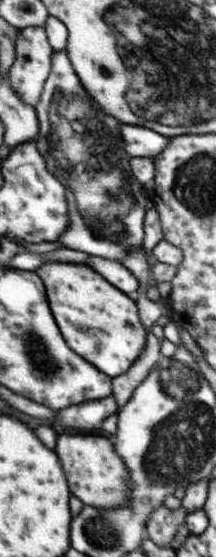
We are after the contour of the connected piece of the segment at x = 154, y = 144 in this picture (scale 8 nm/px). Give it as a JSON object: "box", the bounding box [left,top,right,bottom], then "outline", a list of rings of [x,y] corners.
{"box":[120,124,169,158],"outline":[[[120,124],[125,152],[130,157],[153,158],[169,144],[169,138],[144,126]]]}

